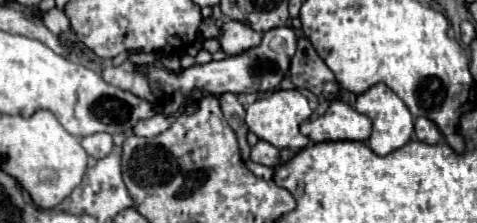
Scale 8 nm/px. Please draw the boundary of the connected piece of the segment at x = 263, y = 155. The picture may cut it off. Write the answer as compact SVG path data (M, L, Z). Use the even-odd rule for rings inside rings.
M258 141L250 151L250 159L262 165L268 165L268 167L276 167L280 163L280 153L268 141Z

